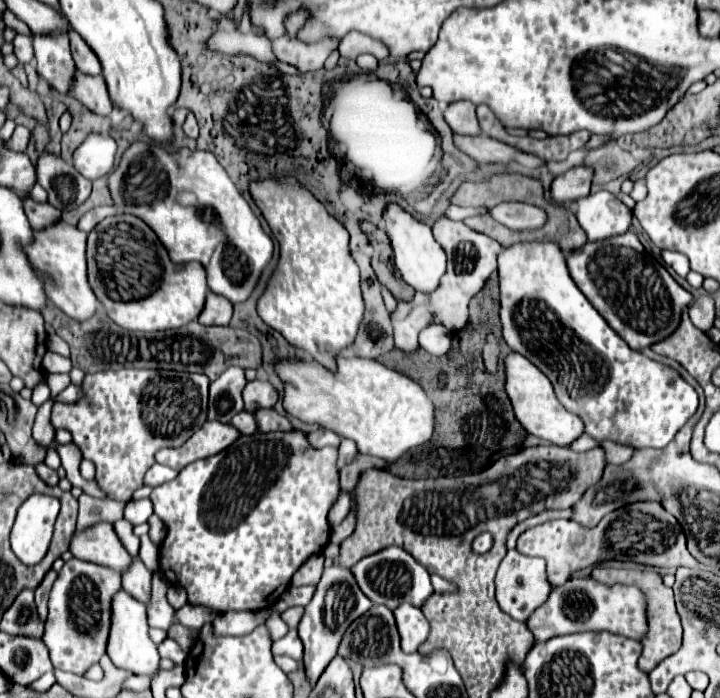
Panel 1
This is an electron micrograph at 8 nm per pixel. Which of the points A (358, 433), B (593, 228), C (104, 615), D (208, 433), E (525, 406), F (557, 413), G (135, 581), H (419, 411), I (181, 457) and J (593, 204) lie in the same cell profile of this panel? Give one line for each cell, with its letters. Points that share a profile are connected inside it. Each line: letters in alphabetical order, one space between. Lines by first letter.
A H
B J
C
D I
E F
G

